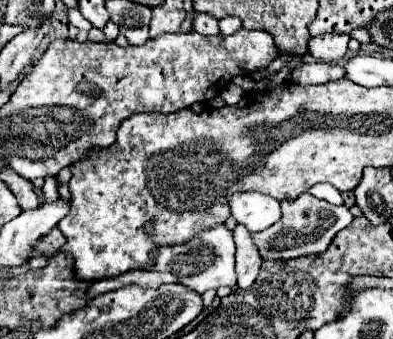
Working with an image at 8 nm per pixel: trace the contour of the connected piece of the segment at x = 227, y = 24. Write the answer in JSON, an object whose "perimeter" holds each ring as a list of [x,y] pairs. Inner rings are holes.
{"perimeter":[[[228,16],[228,18],[220,20],[220,32],[222,32],[224,36],[230,36],[230,34],[234,34],[234,32],[240,30],[240,28],[242,28],[242,22],[240,22],[238,18],[234,18],[234,16]]]}

